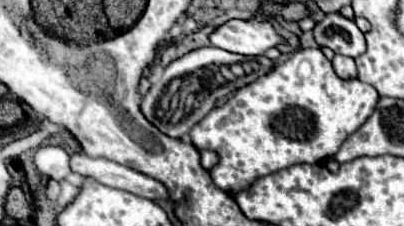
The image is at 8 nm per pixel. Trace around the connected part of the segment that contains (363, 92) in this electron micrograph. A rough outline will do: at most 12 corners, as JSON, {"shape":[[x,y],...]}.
{"shape":[[307,48],[189,136],[217,188],[337,154],[371,84]]}

